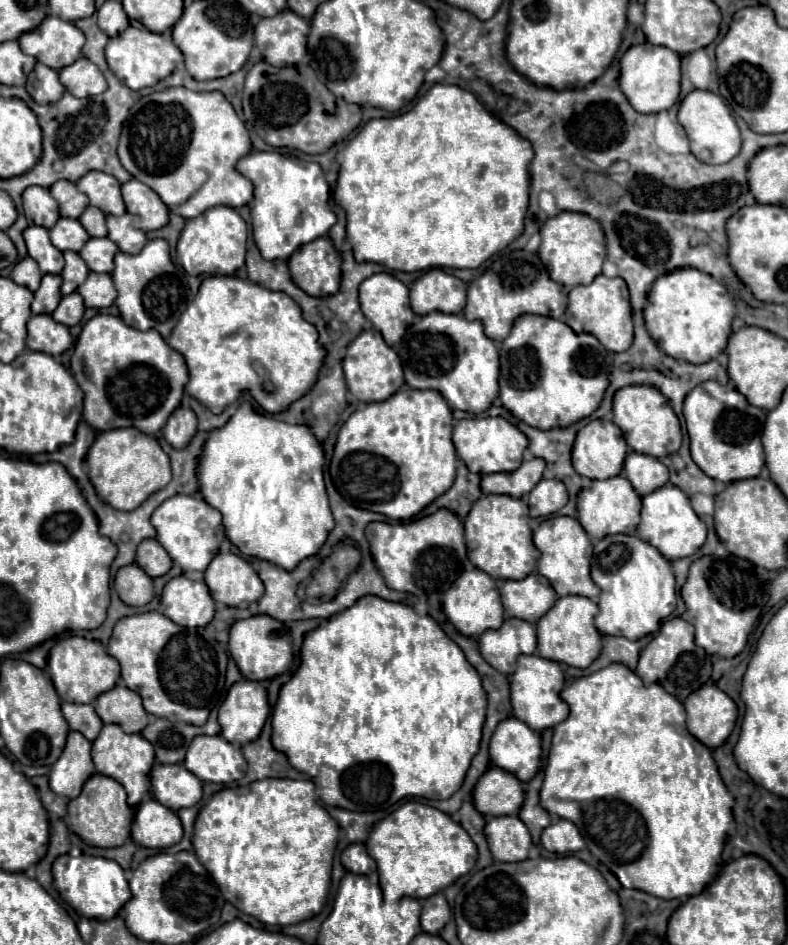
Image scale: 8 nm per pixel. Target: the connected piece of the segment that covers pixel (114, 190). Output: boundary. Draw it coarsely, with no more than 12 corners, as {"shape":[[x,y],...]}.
{"shape":[[87,172],[77,188],[105,214],[123,214],[121,184]]}

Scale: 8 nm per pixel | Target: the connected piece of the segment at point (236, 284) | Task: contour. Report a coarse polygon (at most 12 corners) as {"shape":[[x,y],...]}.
{"shape":[[209,276],[171,332],[185,392],[281,412],[325,352],[287,294]]}

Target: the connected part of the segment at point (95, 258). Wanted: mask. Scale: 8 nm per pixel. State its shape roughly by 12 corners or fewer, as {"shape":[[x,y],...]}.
{"shape":[[91,238],[79,254],[89,270],[111,272],[119,248]]}

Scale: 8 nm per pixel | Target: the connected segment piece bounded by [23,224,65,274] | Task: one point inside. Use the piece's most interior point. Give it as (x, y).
(50, 260)

